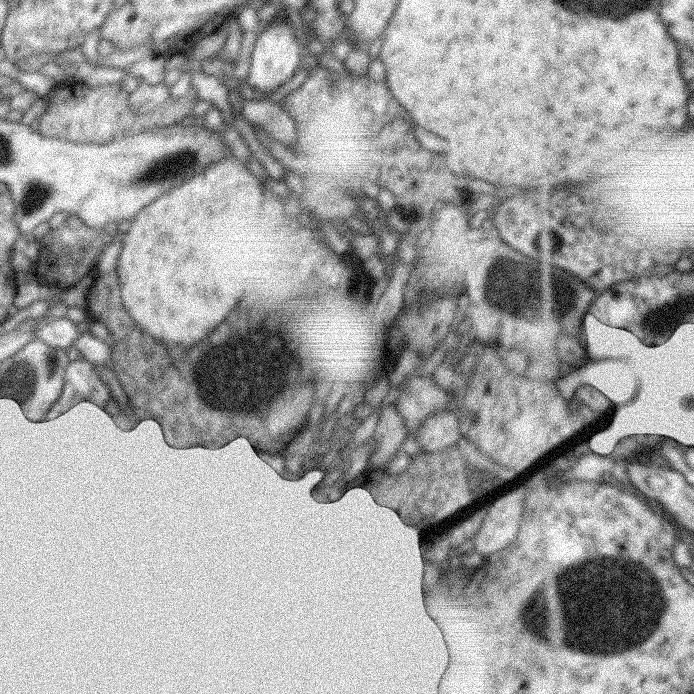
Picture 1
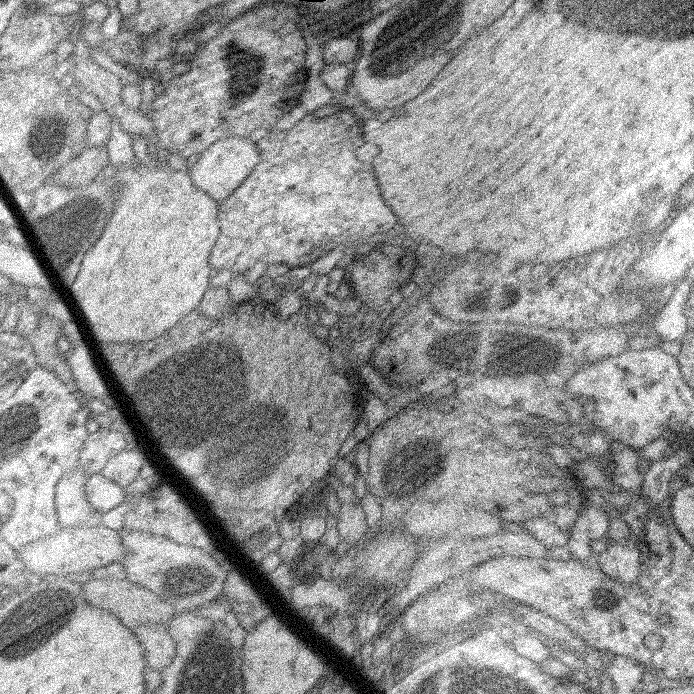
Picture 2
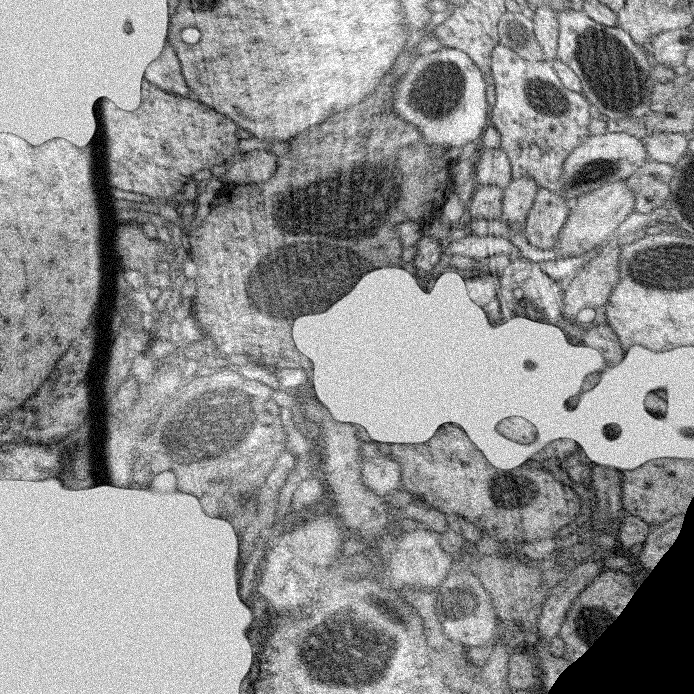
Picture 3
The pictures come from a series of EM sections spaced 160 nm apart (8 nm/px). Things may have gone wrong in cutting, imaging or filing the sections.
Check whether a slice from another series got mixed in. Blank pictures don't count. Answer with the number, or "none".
none

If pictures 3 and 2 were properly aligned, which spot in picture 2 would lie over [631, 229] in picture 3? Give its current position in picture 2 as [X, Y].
[29, 580]

